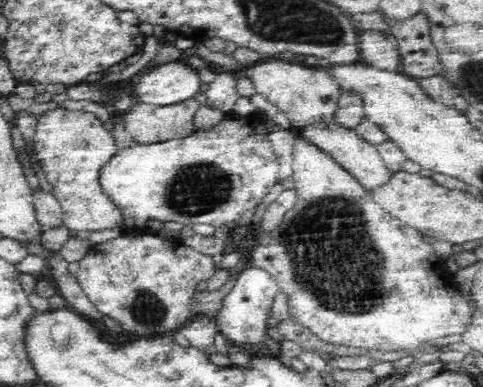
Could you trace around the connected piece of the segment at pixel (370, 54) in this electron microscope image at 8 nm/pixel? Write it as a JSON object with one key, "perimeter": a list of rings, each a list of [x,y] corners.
{"perimeter":[[[369,28],[369,30],[359,31],[359,37],[359,48],[365,64],[385,71],[401,70],[401,54],[397,45],[386,39],[383,33]]]}

